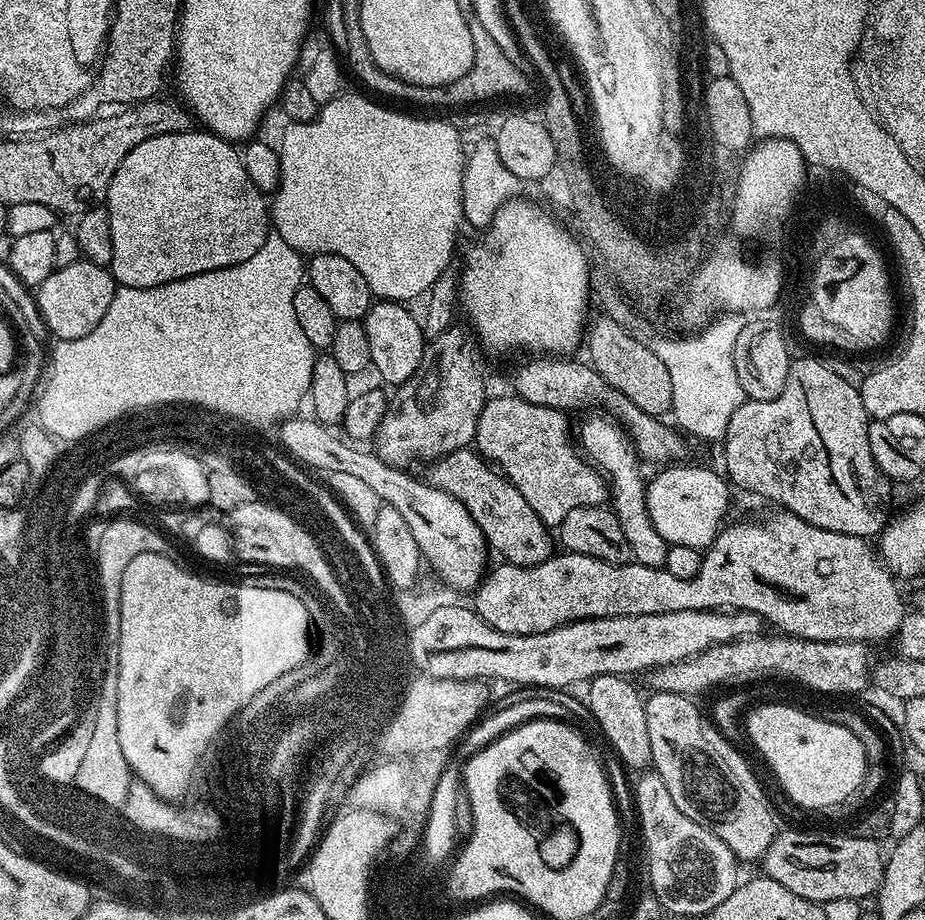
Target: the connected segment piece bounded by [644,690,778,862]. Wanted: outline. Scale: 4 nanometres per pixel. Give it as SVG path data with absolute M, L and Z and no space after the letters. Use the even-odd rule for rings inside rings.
M653 691L645 699L646 730L650 733L651 767L666 782L674 806L706 826L736 855L737 861L763 861L778 831L776 812L762 785L748 769L737 745L716 729L707 715L700 713L691 695L683 692Z

